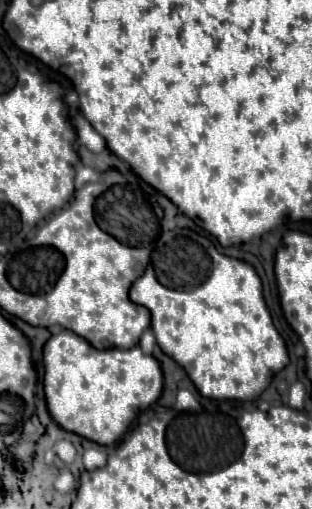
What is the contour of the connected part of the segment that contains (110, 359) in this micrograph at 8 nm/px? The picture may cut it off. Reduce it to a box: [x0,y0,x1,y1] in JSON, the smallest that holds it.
[43,330,163,444]

